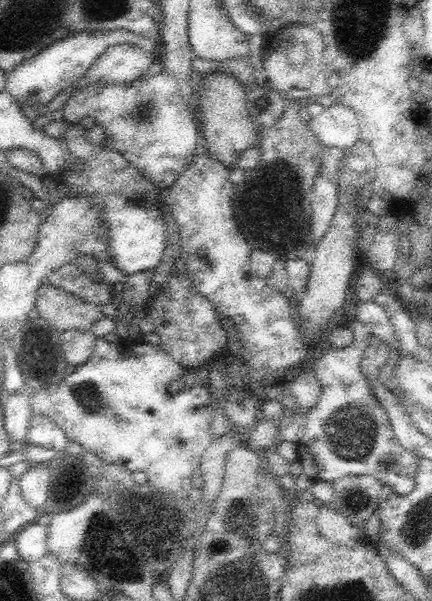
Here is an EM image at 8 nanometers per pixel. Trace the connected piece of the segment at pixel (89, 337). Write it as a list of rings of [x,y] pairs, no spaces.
[[[70,329],[59,333],[60,346],[66,362],[75,367],[86,362],[92,354],[96,339],[96,335],[90,329]]]

